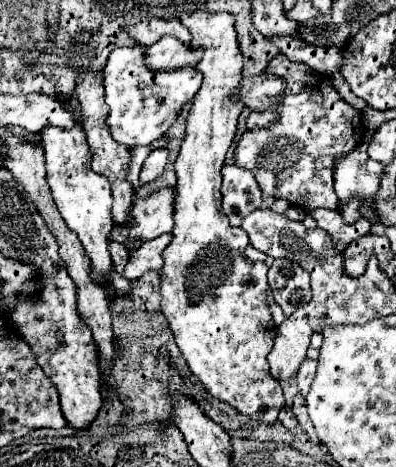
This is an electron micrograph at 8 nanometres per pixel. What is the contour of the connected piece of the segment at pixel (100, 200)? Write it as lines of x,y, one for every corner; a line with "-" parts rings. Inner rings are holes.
69,102
69,110
75,114
77,126
71,130
63,128
43,128
43,148
45,148
45,164
47,164
47,182
53,192
53,200
65,220
65,224
77,232
87,256
91,258
91,276
105,288
109,298
115,298
113,286
109,284
109,278
113,276
113,260
109,256
109,232
113,230
111,220
111,204
113,194
109,180
105,176
97,176
91,170
91,152
85,140
85,132
81,128
81,112
77,112

